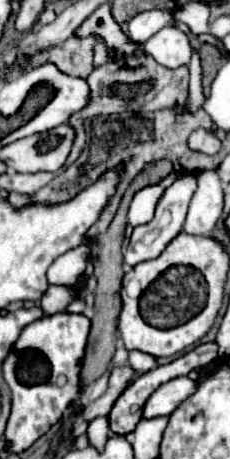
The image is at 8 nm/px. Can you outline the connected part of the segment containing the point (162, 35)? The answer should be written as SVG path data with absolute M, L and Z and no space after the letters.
M168 25L144 43L144 53L152 55L160 65L176 69L190 63L192 47L186 33L182 33L174 25Z

